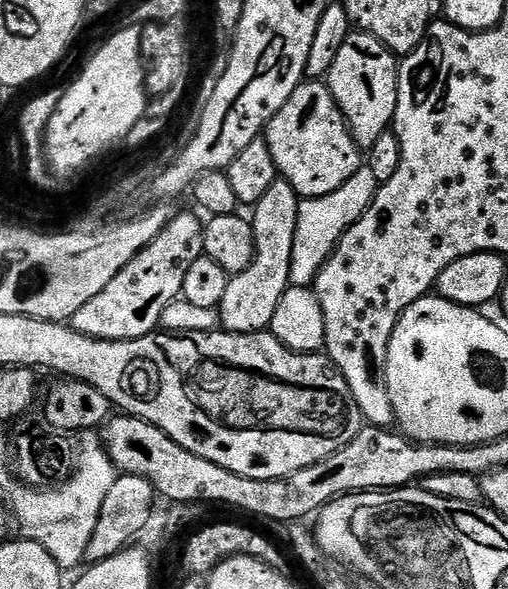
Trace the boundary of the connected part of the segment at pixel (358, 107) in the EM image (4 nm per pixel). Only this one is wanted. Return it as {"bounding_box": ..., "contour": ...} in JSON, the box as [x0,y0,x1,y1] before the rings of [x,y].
{"bounding_box":[325,30,399,149],"contour":[[[356,30],[341,45],[333,60],[333,69],[325,77],[327,88],[333,93],[345,121],[349,125],[355,144],[370,149],[381,133],[392,130],[397,109],[399,64],[395,52],[368,31]]]}

